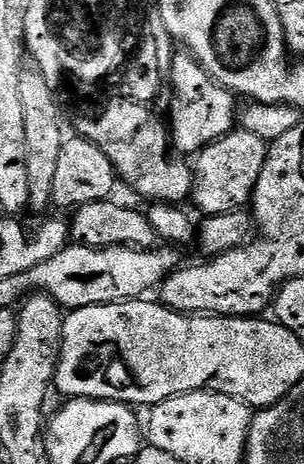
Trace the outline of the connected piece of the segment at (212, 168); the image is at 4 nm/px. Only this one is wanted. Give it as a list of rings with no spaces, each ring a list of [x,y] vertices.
[[[236,129],[231,135],[212,143],[195,156],[190,199],[191,202],[196,202],[201,216],[230,213],[251,204],[258,177],[262,173],[262,165],[268,156],[268,148],[269,144],[262,137],[254,137],[254,133]]]

